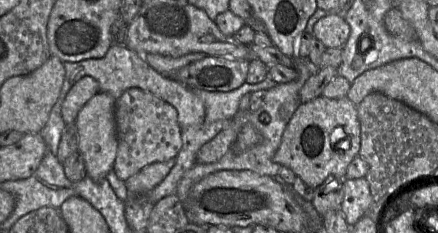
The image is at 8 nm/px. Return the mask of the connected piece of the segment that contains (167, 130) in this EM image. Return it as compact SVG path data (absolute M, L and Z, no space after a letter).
M139 88L126 90L116 100L115 122L118 149L113 171L123 181L150 164L175 159L182 148L177 110L150 92Z

